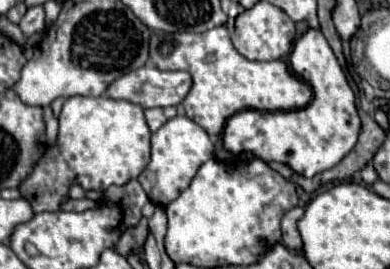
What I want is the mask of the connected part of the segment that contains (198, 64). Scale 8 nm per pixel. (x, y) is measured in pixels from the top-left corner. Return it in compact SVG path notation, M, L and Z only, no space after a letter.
M217 26L203 34L191 32L153 32L151 42L151 60L159 70L187 70L193 76L193 88L183 100L185 114L197 122L207 134L217 140L223 132L225 122L239 110L257 108L257 110L297 110L309 104L313 96L309 84L297 78L287 62L253 62L241 56L231 41L229 30Z

